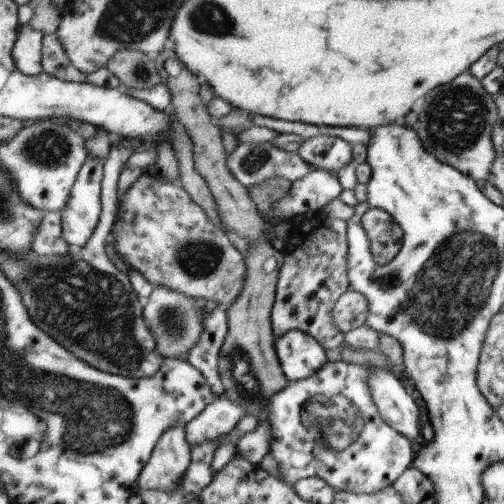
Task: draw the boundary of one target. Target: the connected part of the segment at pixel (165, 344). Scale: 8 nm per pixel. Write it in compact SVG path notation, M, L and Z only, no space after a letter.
M165 286L154 287L150 298L145 302L144 317L164 358L186 360L191 348L194 348L205 332L203 320L208 312L206 304L205 300L189 298L185 293L175 292Z

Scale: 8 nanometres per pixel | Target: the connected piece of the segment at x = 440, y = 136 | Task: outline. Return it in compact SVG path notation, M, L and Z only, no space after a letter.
M462 72L443 88L433 88L429 96L425 96L419 112L417 138L423 148L433 152L433 156L441 156L439 160L458 170L463 176L472 178L475 182L486 182L491 174L492 163L495 162L495 146L492 144L492 128L496 124L497 107L492 95L484 91L480 80L472 73Z

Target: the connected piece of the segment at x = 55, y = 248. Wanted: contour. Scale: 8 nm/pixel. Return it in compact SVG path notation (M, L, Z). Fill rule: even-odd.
M46 211L41 228L35 234L33 251L43 256L61 256L72 249L63 236L63 218L61 211Z

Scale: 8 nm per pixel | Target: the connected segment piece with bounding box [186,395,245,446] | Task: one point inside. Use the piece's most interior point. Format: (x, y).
(220, 418)

